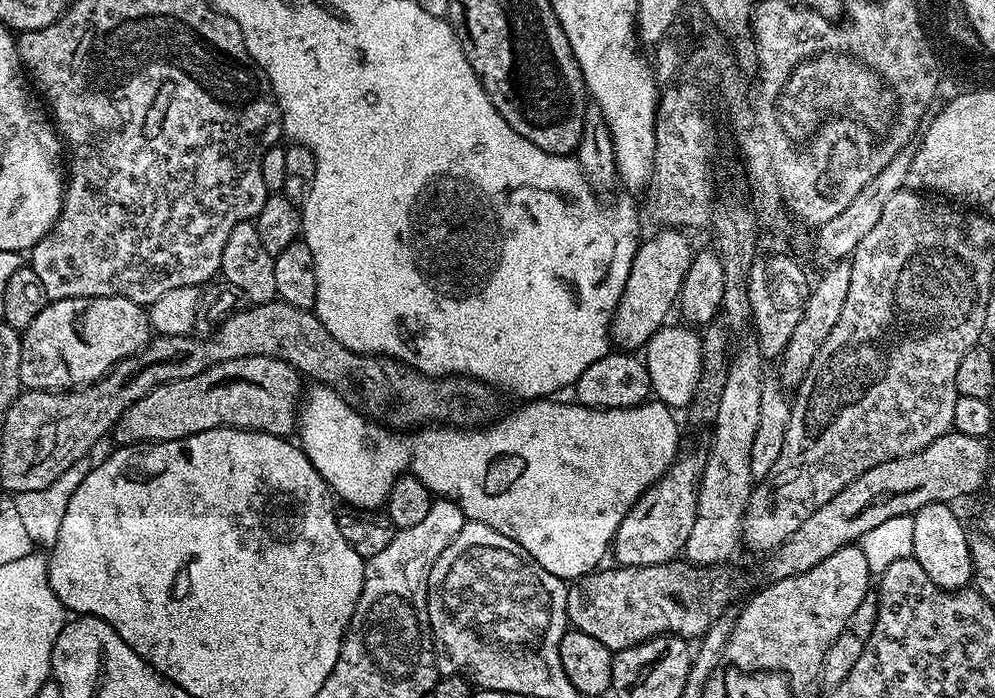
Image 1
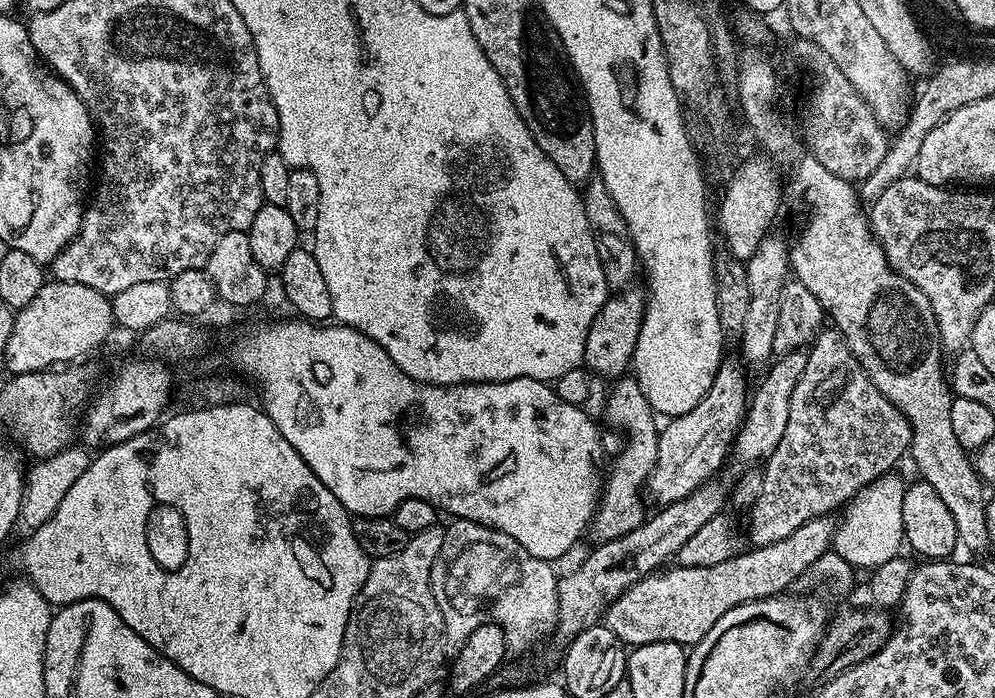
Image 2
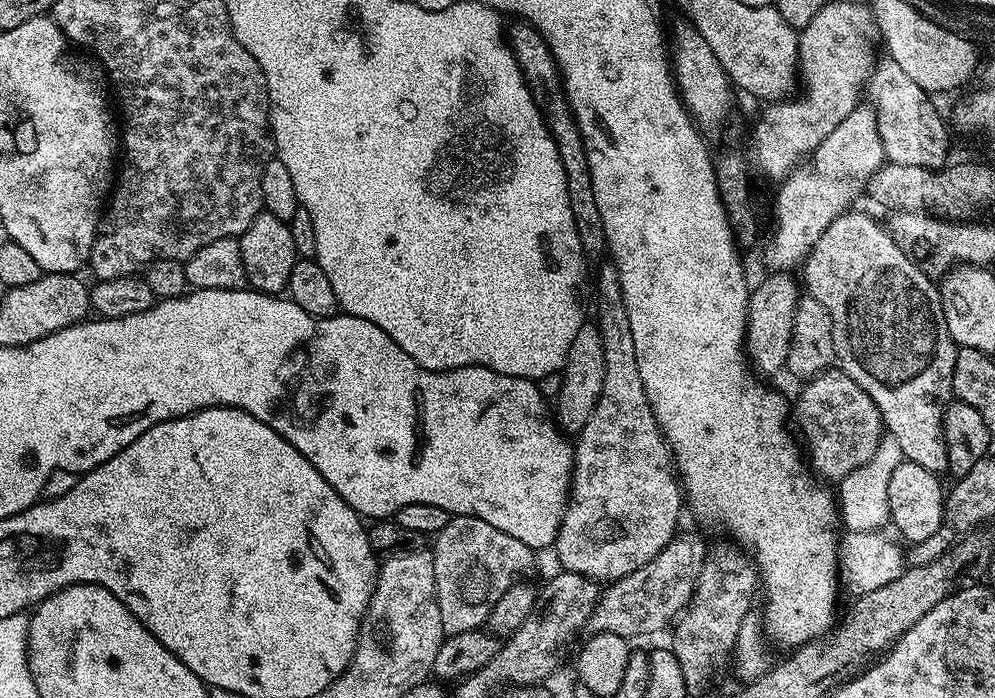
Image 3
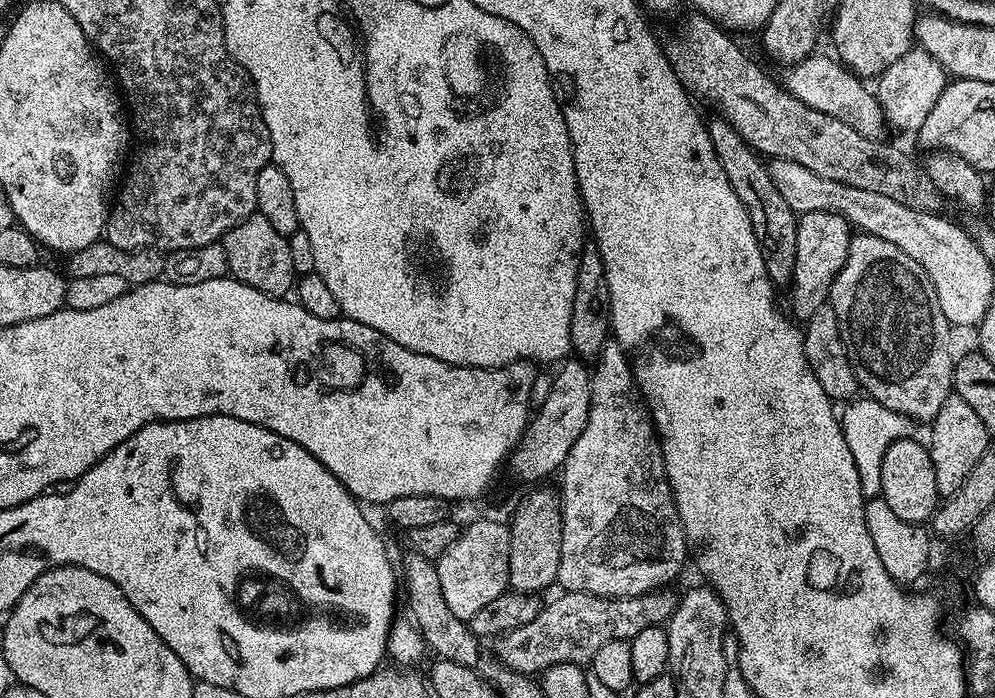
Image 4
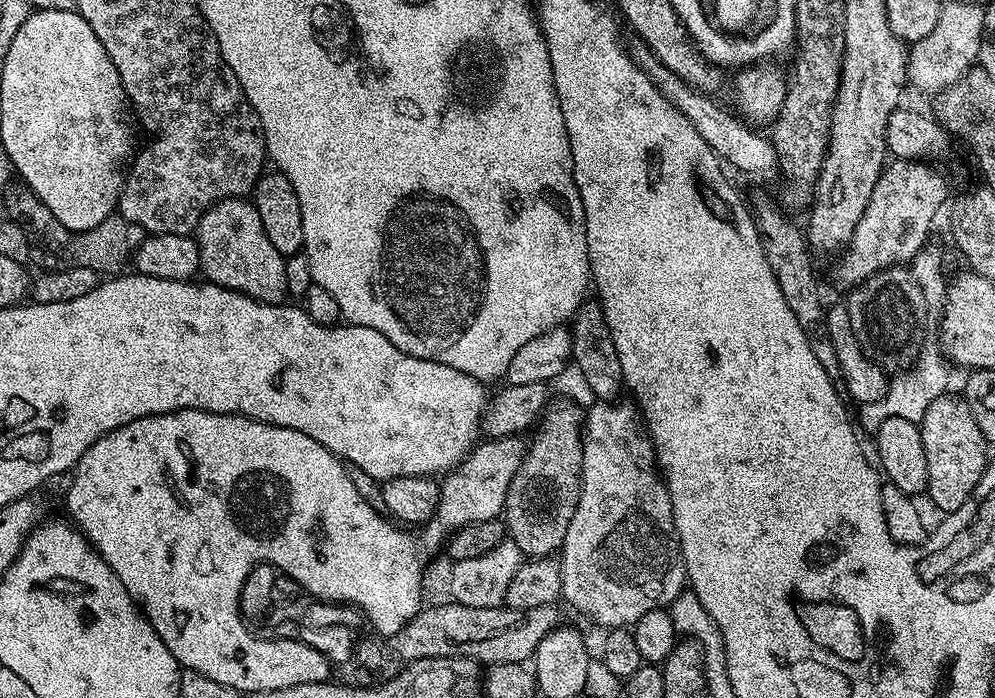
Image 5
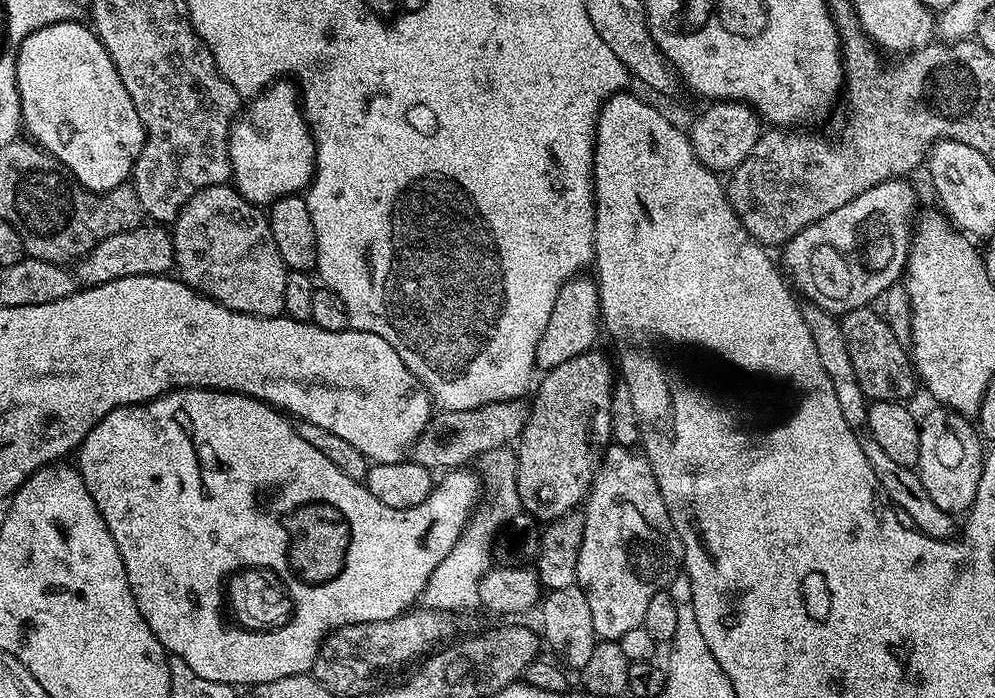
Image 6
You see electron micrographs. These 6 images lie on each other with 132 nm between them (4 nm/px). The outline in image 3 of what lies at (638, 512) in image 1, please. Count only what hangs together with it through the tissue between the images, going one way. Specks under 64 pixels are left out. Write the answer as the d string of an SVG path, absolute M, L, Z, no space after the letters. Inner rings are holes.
M772 272L748 293L748 325L744 331L746 356L751 367L765 377L774 375L788 363L796 304L802 295L801 285L794 277L792 272Z

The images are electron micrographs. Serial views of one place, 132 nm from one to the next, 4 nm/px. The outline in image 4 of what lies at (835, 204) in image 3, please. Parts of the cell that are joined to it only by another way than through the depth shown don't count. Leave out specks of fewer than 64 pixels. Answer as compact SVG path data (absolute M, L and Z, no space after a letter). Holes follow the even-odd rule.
M913 46L875 81L874 95L882 106L885 121L891 127L893 124L900 132L915 133L922 126L922 122L926 122L926 114L934 110L934 102L938 102L938 94L942 94L949 80L944 67L929 52L919 46Z

